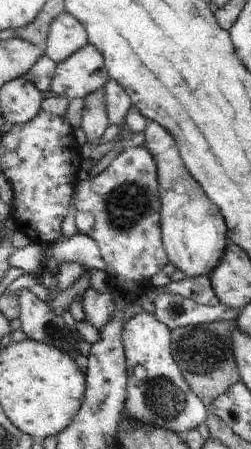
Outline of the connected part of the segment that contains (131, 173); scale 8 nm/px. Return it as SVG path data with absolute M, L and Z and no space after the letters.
M126 146L102 173L79 180L74 194L76 228L99 244L107 263L108 284L124 296L129 282L143 288L149 276L155 276L167 264L166 250L159 238L159 214L155 210L159 206L159 184L153 159L144 146Z

